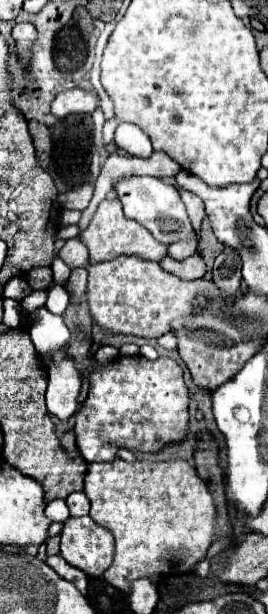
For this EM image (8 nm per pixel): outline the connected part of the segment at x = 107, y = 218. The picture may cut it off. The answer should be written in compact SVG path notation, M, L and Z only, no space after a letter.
M117 199L101 201L97 211L95 211L95 215L91 217L91 223L79 233L77 239L87 245L89 259L91 259L93 265L95 263L103 263L103 261L111 261L111 259L121 257L121 255L137 255L137 257L141 257L145 261L157 261L159 263L167 255L167 247L165 245L157 243L153 239L153 235L145 227L141 227L137 221L127 219L123 215L121 201L117 201Z

